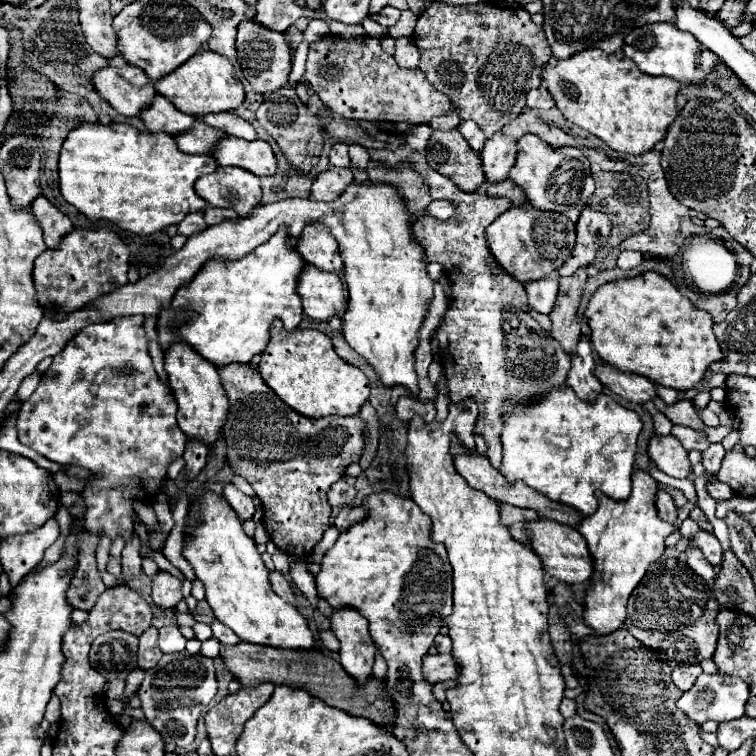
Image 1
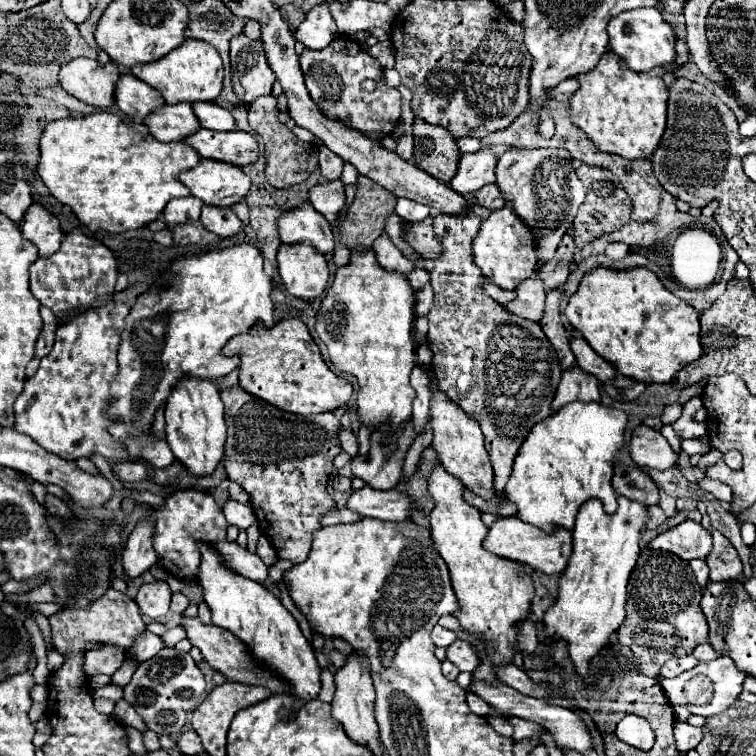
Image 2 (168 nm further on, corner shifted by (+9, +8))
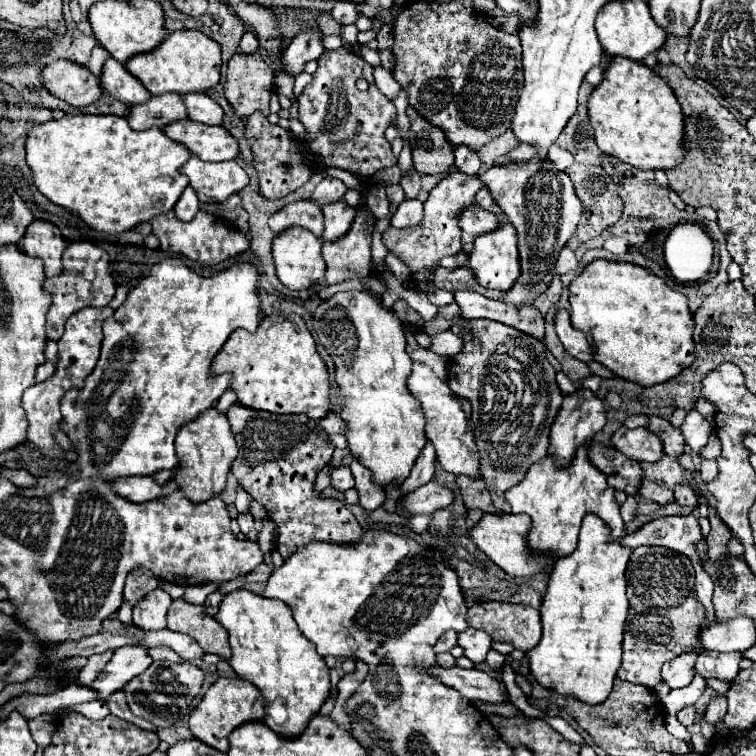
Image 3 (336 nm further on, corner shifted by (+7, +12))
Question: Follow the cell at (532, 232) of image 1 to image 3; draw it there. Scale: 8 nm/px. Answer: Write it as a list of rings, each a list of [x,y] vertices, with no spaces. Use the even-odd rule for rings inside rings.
[[[503,224],[497,232],[477,236],[469,254],[469,268],[481,286],[507,292],[521,268],[513,226]]]

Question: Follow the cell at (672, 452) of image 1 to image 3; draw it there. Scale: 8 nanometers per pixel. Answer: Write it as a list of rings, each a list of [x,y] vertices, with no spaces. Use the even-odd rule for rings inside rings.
[[[619,428],[611,442],[619,452],[637,462],[657,462],[665,454],[661,440],[647,428]]]

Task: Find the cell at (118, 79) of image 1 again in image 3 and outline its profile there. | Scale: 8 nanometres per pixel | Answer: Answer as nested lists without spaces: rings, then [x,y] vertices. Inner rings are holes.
[[[69,60],[47,64],[41,70],[41,82],[47,92],[79,108],[97,102],[101,96],[99,78],[79,64],[69,64]]]

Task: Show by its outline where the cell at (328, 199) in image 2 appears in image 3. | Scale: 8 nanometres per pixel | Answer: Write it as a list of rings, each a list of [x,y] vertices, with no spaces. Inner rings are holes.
[[[339,200],[339,204],[325,204],[325,208],[321,210],[325,216],[325,232],[323,232],[325,242],[335,242],[341,236],[345,236],[357,214],[355,208],[347,206],[343,200]]]

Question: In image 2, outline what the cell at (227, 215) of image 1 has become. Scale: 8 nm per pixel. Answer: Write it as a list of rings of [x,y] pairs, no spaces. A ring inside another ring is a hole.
[[[203,206],[201,222],[207,230],[215,232],[221,238],[229,238],[243,228],[243,222],[233,214],[231,208],[219,208],[219,206]]]

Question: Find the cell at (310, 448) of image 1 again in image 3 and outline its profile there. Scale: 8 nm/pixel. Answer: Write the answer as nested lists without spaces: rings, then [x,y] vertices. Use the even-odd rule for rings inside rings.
[[[239,404],[229,408],[227,420],[239,448],[231,472],[239,480],[239,486],[259,500],[267,508],[269,518],[277,524],[277,550],[283,558],[289,558],[295,550],[313,540],[345,546],[355,544],[361,538],[363,530],[343,502],[321,498],[313,492],[317,472],[331,462],[335,450],[335,446],[329,444],[327,434],[317,428],[315,420],[309,420],[307,416],[253,412]]]

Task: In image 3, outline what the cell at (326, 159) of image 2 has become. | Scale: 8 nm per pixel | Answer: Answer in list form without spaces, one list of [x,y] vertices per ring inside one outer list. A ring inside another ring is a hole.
[[[327,176],[327,178],[321,180],[321,184],[313,190],[311,200],[317,202],[319,206],[325,206],[325,204],[331,204],[331,202],[341,200],[345,192],[347,192],[347,186],[345,186],[341,180]]]

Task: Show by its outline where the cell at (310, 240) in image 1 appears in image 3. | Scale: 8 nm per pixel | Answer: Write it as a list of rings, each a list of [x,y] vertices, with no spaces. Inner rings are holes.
[[[301,200],[301,202],[291,202],[289,206],[281,208],[269,218],[269,226],[273,228],[275,234],[291,228],[291,226],[303,226],[311,230],[315,236],[321,236],[323,232],[323,212],[317,208],[311,200]]]

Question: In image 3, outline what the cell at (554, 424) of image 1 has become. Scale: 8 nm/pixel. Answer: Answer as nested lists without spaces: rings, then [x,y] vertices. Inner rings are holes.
[[[587,448],[579,450],[569,468],[559,470],[551,456],[529,468],[525,480],[507,492],[507,502],[515,514],[525,512],[531,516],[531,528],[527,534],[527,548],[533,554],[547,554],[555,560],[569,556],[577,546],[577,536],[585,514],[599,516],[611,530],[609,540],[623,536],[623,520],[619,504],[613,498],[613,488],[607,484],[603,472],[599,472],[587,460]]]

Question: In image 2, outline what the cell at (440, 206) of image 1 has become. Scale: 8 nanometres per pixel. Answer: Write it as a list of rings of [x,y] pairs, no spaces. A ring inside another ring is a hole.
[[[399,198],[395,212],[405,220],[405,222],[421,222],[431,214],[431,208],[427,204],[419,204],[409,198]]]

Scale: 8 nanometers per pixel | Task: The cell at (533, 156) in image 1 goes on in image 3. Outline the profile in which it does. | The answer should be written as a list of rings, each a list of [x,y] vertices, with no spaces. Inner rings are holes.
[[[525,162],[491,166],[479,174],[479,180],[489,188],[493,200],[501,206],[507,222],[517,230],[521,274],[515,284],[503,294],[503,302],[515,308],[533,304],[551,284],[559,252],[573,236],[579,218],[581,202],[573,192],[573,184],[565,172],[547,170],[547,162]]]

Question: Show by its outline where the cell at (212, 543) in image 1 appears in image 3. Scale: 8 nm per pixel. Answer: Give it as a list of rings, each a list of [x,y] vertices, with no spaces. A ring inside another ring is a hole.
[[[247,590],[227,594],[215,620],[229,632],[233,656],[231,668],[241,680],[259,688],[265,700],[263,722],[279,736],[297,738],[305,732],[309,720],[321,710],[329,696],[329,668],[317,656],[315,644],[301,636],[293,614],[279,600],[263,598]]]

